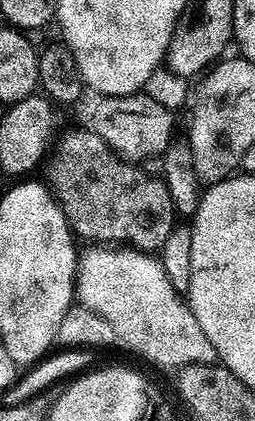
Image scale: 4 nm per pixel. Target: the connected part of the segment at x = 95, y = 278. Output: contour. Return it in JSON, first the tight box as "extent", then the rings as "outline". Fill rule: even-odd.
{"extent":[74,245,217,369],"outline":[[[88,245],[81,250],[76,264],[76,281],[74,295],[79,306],[106,317],[114,329],[117,340],[125,343],[136,355],[141,355],[148,363],[156,367],[173,367],[179,369],[191,363],[217,362],[214,345],[202,333],[202,325],[188,308],[185,296],[174,289],[166,269],[155,254],[137,249],[132,245]]]}

